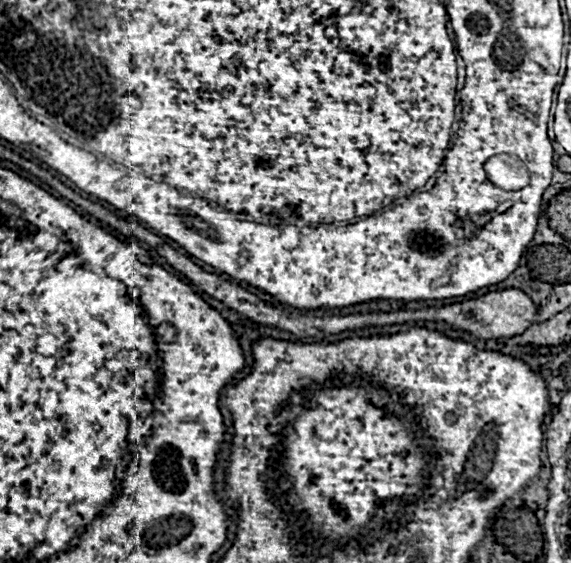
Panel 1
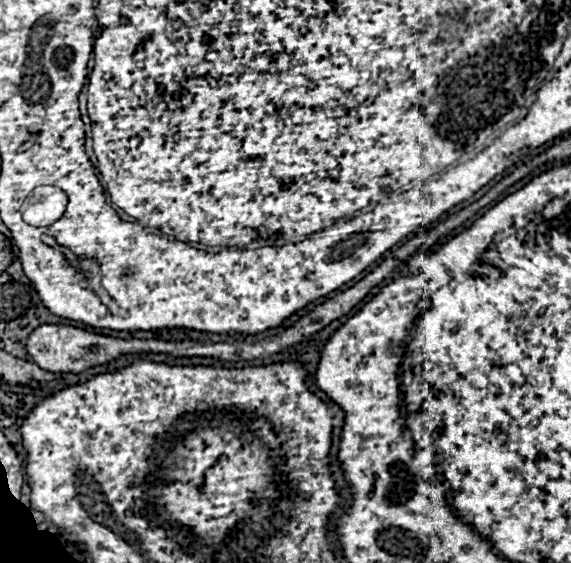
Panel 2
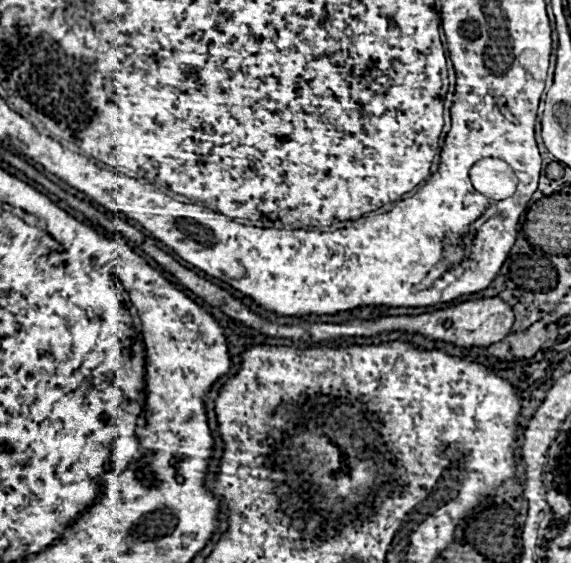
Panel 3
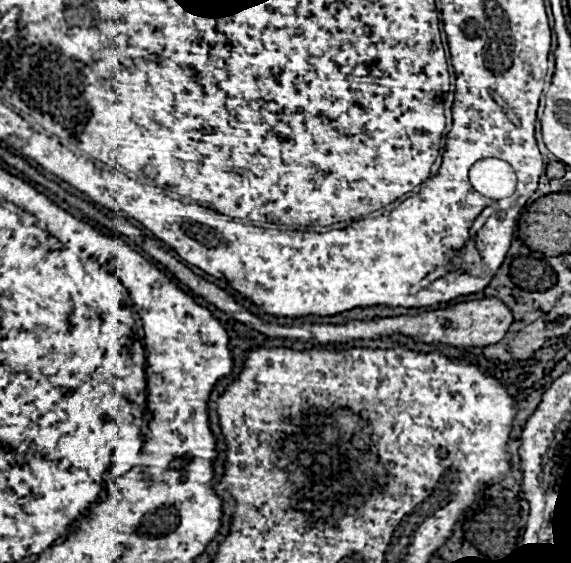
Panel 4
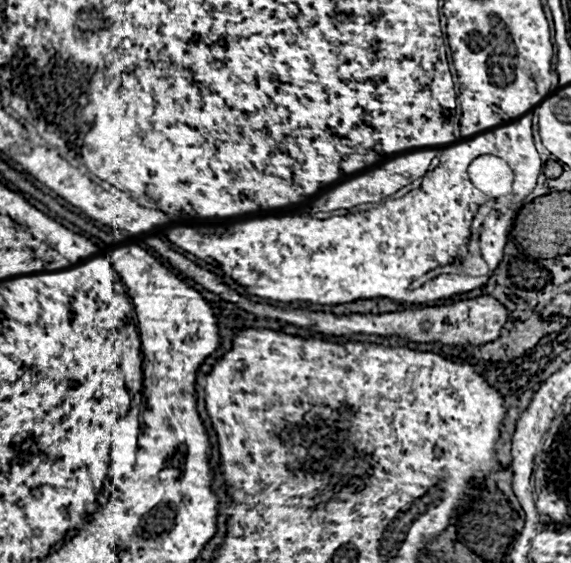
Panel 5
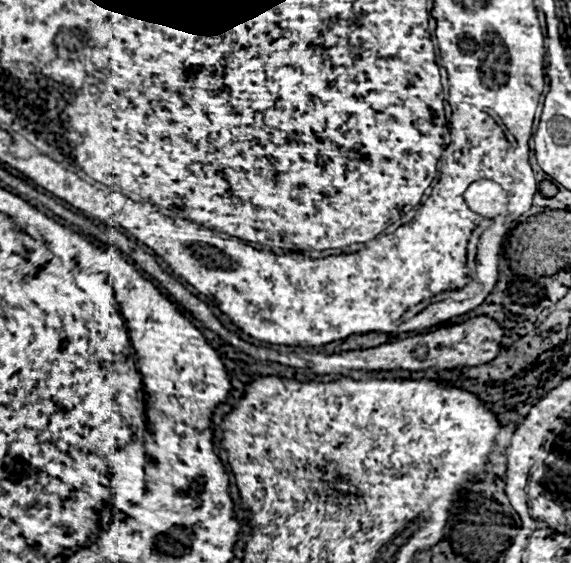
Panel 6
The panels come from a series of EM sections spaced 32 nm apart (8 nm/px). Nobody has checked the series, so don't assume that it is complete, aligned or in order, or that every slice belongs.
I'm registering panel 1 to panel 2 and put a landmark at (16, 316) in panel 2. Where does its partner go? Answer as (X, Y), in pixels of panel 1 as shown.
(541, 279)

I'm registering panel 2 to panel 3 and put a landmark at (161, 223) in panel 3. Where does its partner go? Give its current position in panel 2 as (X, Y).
(377, 238)

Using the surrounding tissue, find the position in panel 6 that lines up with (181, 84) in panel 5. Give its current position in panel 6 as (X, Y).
(176, 106)

